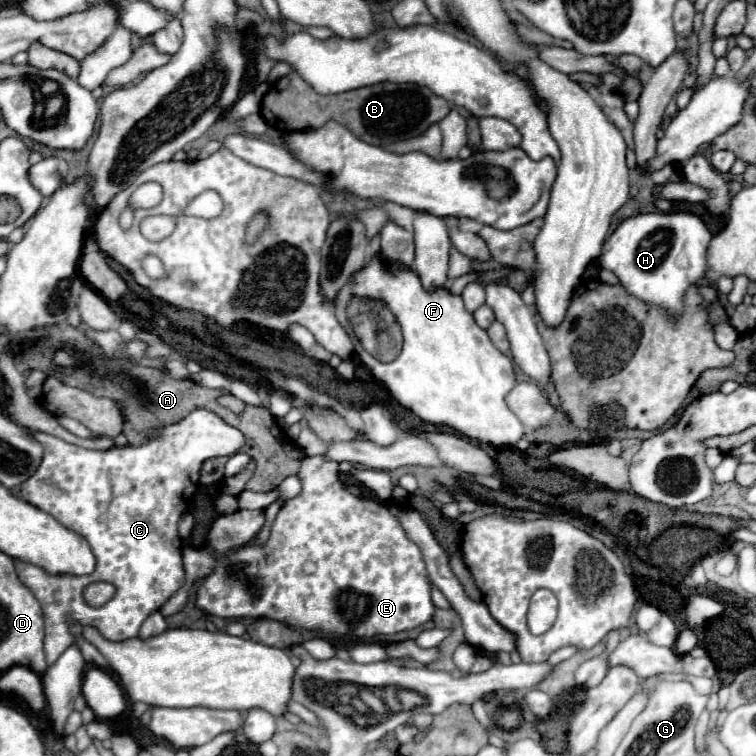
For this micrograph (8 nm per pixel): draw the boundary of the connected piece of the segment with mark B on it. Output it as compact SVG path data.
M289 73L277 79L271 85L269 93L263 97L261 105L261 115L265 117L265 121L283 133L319 129L327 121L339 121L355 137L359 127L359 139L377 147L419 137L431 125L439 123L449 111L451 107L443 97L437 97L435 93L431 93L431 89L415 83L377 83L347 93L319 95L297 73Z

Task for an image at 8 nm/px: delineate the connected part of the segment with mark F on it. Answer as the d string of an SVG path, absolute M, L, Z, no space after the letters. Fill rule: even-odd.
M383 255L371 257L371 261L363 269L355 271L351 275L351 281L347 281L347 285L343 285L343 289L337 293L333 305L337 309L337 317L343 323L343 327L347 323L345 321L345 305L353 295L385 301L387 307L399 319L399 325L401 325L401 331L403 331L403 351L395 361L381 363L379 359L369 355L365 349L361 349L361 345L359 345L359 341L355 341L355 337L353 337L353 343L355 343L357 355L371 369L375 379L383 381L385 387L389 389L389 393L405 409L413 411L425 423L455 427L455 431L459 431L461 435L467 435L469 439L477 439L481 443L489 443L489 445L495 445L495 447L515 445L523 437L523 433L525 433L523 423L509 411L509 407L503 401L505 395L515 385L513 363L507 355L503 355L491 343L487 331L481 329L475 323L473 315L465 309L463 299L459 295L453 295L445 287L443 289L423 289L421 281L419 281L419 275L413 269L403 267L399 263L389 263L387 265L387 259Z

